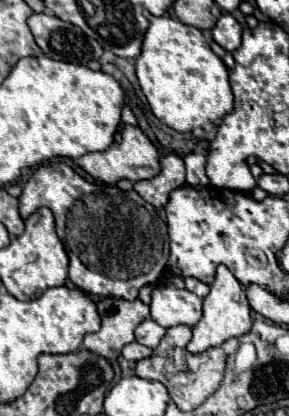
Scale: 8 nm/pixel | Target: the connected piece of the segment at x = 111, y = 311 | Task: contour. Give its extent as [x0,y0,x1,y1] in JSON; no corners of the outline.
[83,297,149,361]

